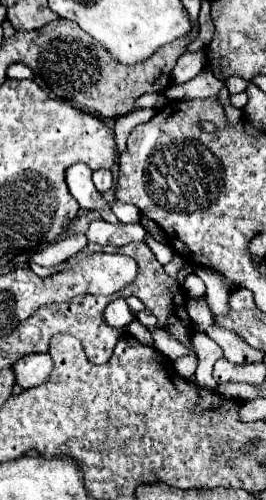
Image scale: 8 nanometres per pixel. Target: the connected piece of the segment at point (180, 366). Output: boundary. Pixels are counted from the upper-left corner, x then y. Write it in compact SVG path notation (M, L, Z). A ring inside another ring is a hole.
M188 355L188 357L182 357L182 359L176 359L174 361L174 369L180 377L188 379L190 375L194 375L196 371L196 355Z

